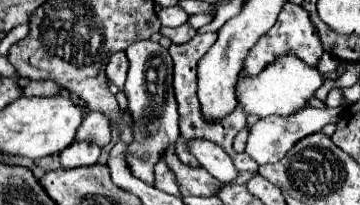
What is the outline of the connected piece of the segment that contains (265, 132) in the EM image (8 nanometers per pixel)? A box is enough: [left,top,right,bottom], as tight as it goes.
[246,106,340,164]

